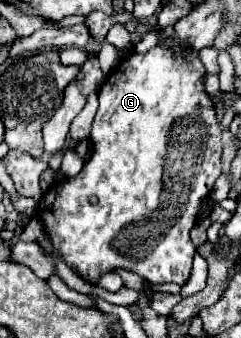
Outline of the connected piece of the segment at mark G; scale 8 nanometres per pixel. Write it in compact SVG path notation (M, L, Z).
M154 46L150 48L146 54L138 54L138 52L130 52L124 56L124 60L120 62L120 66L110 74L110 78L106 76L106 82L102 84L98 96L100 96L100 108L98 114L94 118L92 124L92 134L90 134L90 142L92 142L92 156L88 158L88 162L84 164L82 172L76 178L68 178L66 182L62 182L60 186L54 186L46 192L46 196L40 200L40 210L38 210L38 218L42 218L44 228L48 230L54 246L60 250L60 254L66 258L66 262L70 266L76 266L78 272L84 276L84 280L96 284L96 280L106 274L106 272L114 272L116 268L124 268L130 270L138 276L142 276L148 284L164 284L164 282L176 282L176 284L186 284L190 278L190 270L192 270L192 258L196 254L196 246L190 240L190 230L196 224L196 218L200 214L200 206L202 202L210 196L212 186L216 182L216 178L222 174L220 168L220 156L222 156L222 130L218 126L216 120L216 110L214 104L210 100L210 96L204 90L204 64L198 58L198 52L192 52L190 48L184 50L186 54L174 54L168 46Z

